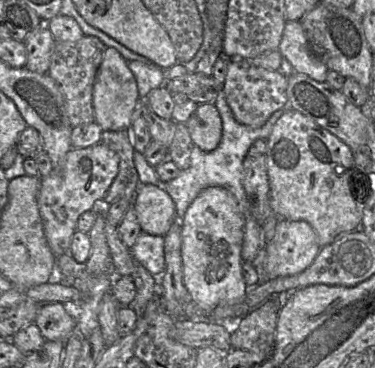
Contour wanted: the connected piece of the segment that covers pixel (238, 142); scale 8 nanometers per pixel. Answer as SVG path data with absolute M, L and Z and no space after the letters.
M220 91L213 101L219 111L222 120L222 138L216 149L210 152L202 151L198 146L192 145L190 155L190 166L181 170L178 177L169 182L163 183L163 188L172 198L176 209L176 220L179 222L183 218L186 210L199 193L207 187L220 186L228 189L239 207L243 209L243 214L248 208L248 200L242 183L242 163L250 146L258 139L266 140L279 117L287 110L292 109L288 101L285 106L275 111L266 123L259 127L253 128L240 124L236 121L233 113L227 104L225 94Z

